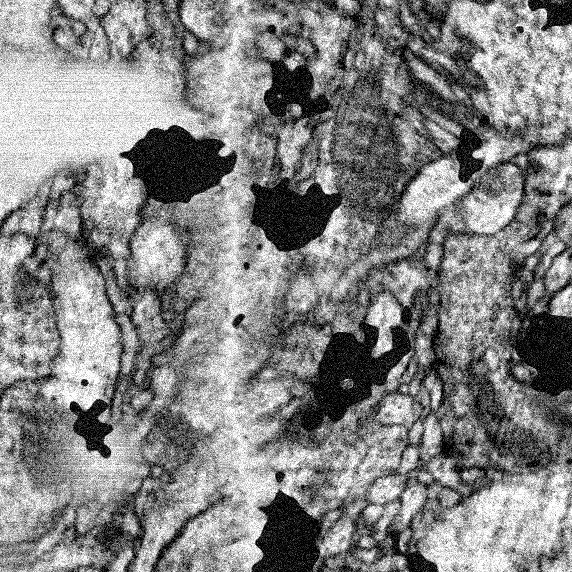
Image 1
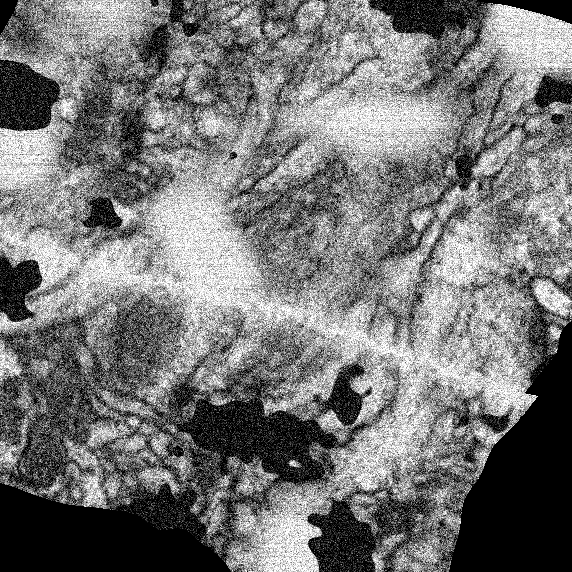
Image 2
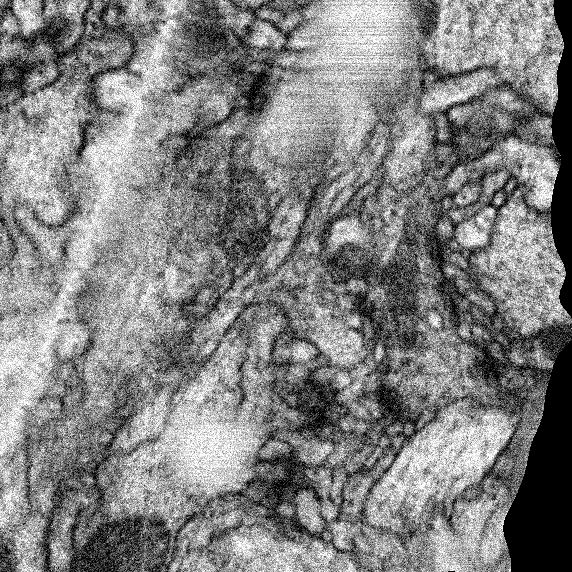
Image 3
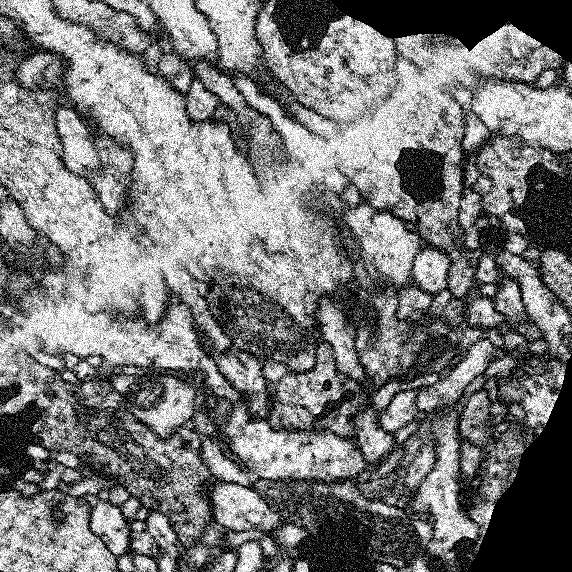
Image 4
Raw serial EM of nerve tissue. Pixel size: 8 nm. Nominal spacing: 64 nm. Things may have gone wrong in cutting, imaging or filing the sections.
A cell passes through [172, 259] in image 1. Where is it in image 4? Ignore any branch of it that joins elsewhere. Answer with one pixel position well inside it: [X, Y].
[388, 251]

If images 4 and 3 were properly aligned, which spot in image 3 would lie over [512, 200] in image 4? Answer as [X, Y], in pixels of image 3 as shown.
[10, 41]

